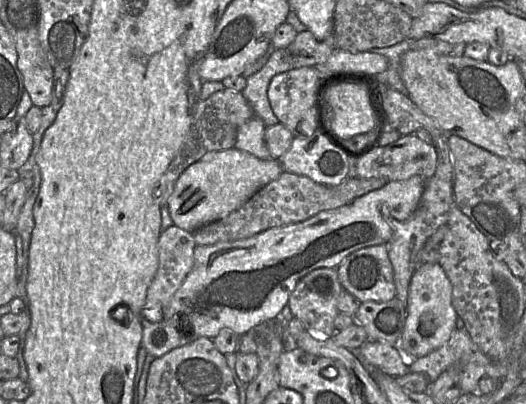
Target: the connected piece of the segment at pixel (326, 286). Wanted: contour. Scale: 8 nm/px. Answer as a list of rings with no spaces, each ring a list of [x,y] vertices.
[[[318,268],[308,273],[297,283],[287,305],[293,317],[301,321],[304,329],[314,339],[324,341],[331,338],[336,332],[334,321],[339,313],[337,301],[343,290],[336,268]]]

